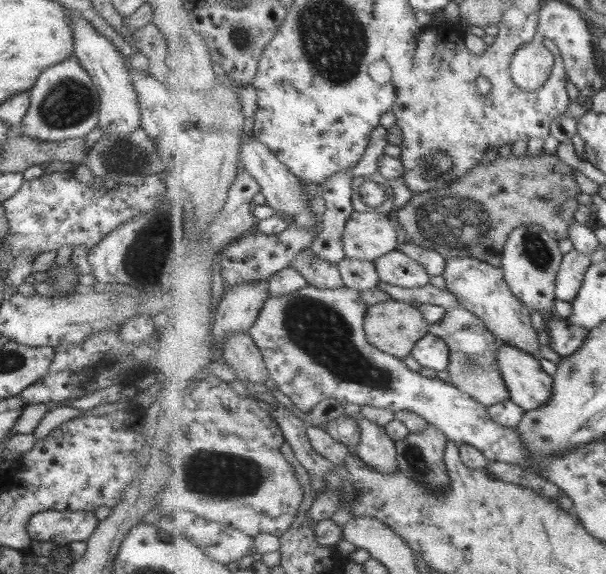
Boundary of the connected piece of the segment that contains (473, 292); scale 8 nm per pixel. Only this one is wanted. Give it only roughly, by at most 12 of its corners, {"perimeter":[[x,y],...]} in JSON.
{"perimeter":[[446,258],[446,288],[502,342],[541,358],[502,268]]}

